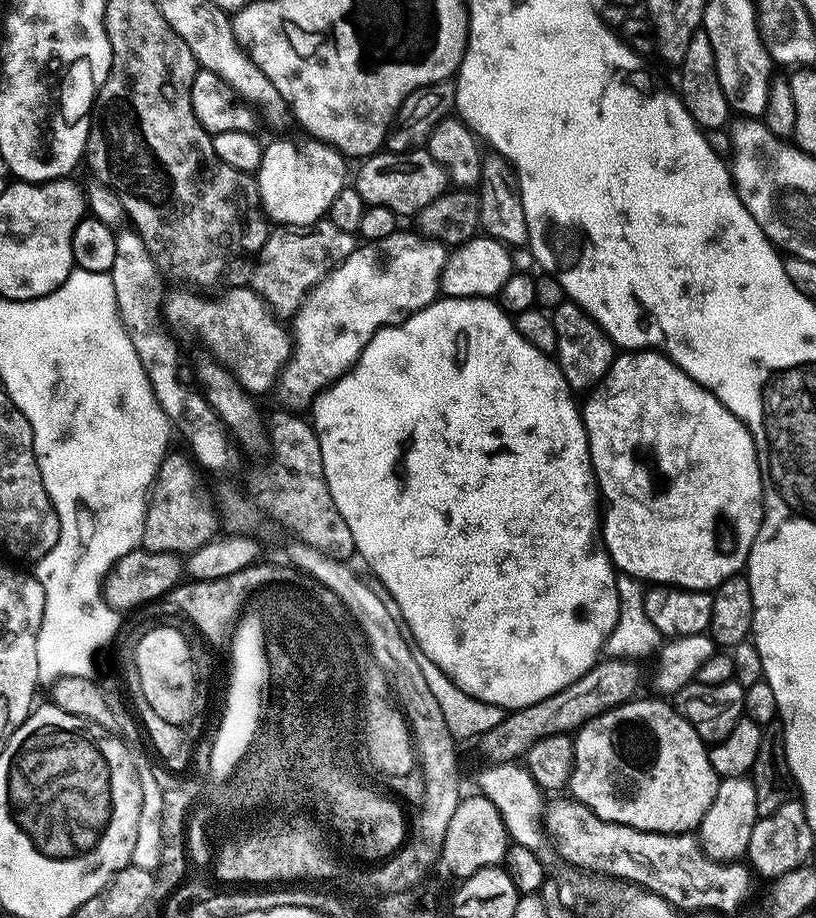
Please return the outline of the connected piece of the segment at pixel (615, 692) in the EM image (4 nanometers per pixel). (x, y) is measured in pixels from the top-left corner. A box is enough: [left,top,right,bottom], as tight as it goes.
[479,658,640,765]

